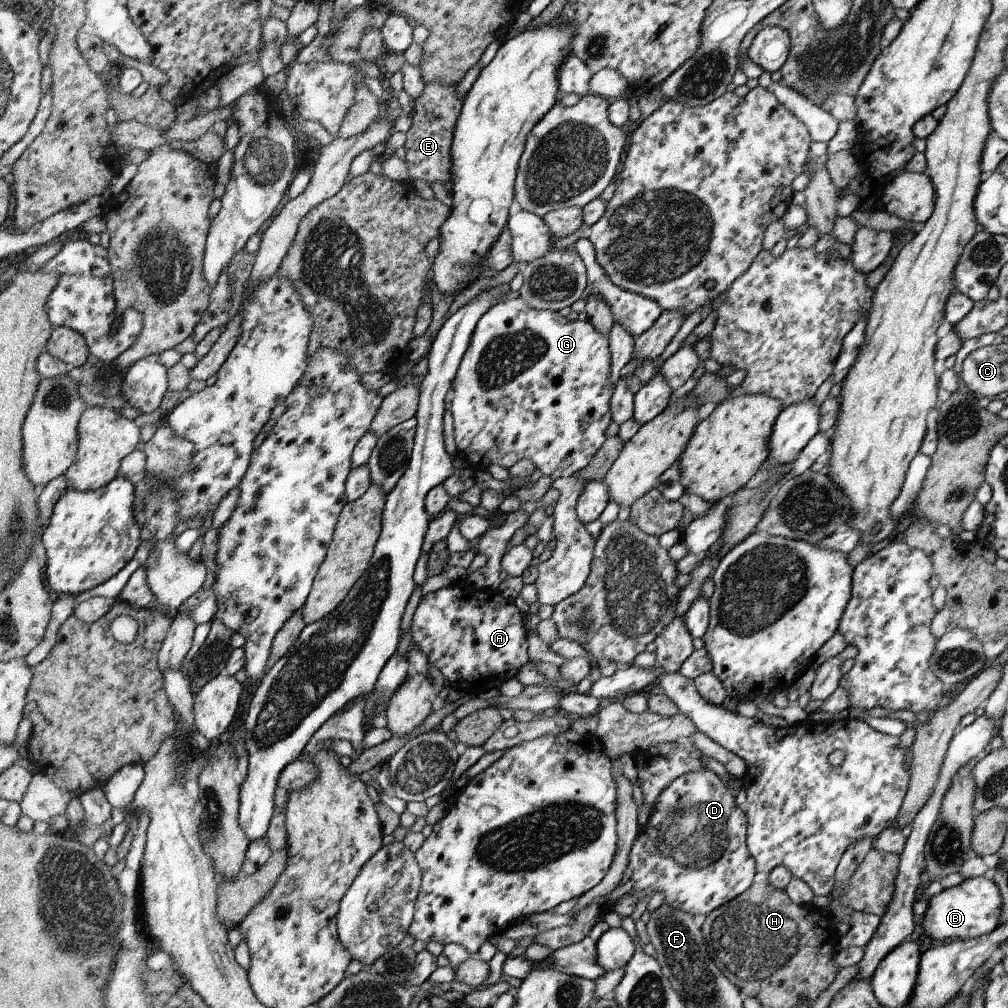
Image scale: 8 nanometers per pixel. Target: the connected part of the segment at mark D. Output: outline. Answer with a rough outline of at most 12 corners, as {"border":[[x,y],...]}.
{"border":[[707,767],[658,795],[622,880],[533,942],[580,942],[622,896],[708,916],[752,885],[746,815]]}

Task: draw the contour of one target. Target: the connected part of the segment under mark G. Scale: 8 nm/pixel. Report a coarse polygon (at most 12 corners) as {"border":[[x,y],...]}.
{"border":[[520,297],[452,381],[468,471],[553,479],[606,440],[609,339]]}

